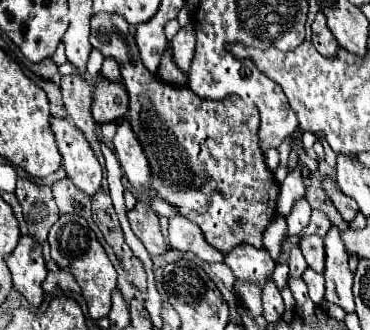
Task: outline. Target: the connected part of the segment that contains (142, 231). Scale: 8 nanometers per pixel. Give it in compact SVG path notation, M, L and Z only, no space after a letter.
M137 203L135 209L127 211L129 223L133 233L141 239L141 243L145 245L145 249L149 251L149 255L161 255L167 251L167 243L159 231L159 221L155 211L145 205L145 203Z

